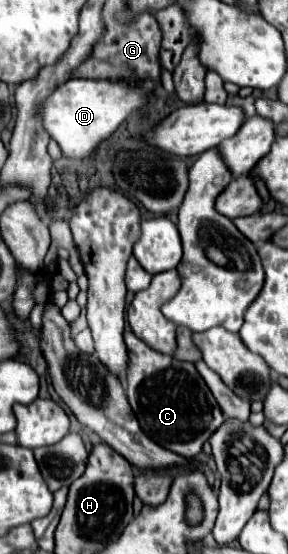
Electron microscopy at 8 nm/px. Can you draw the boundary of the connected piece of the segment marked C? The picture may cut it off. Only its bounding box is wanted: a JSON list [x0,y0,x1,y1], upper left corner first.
[124,333,224,459]

